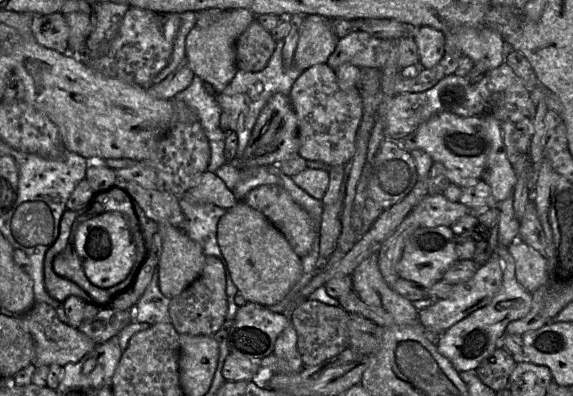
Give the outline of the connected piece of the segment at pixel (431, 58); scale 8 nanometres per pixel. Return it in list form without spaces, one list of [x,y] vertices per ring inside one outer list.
[[[433,27],[413,28],[410,34],[418,47],[419,61],[424,68],[434,67],[445,52],[445,34]]]

